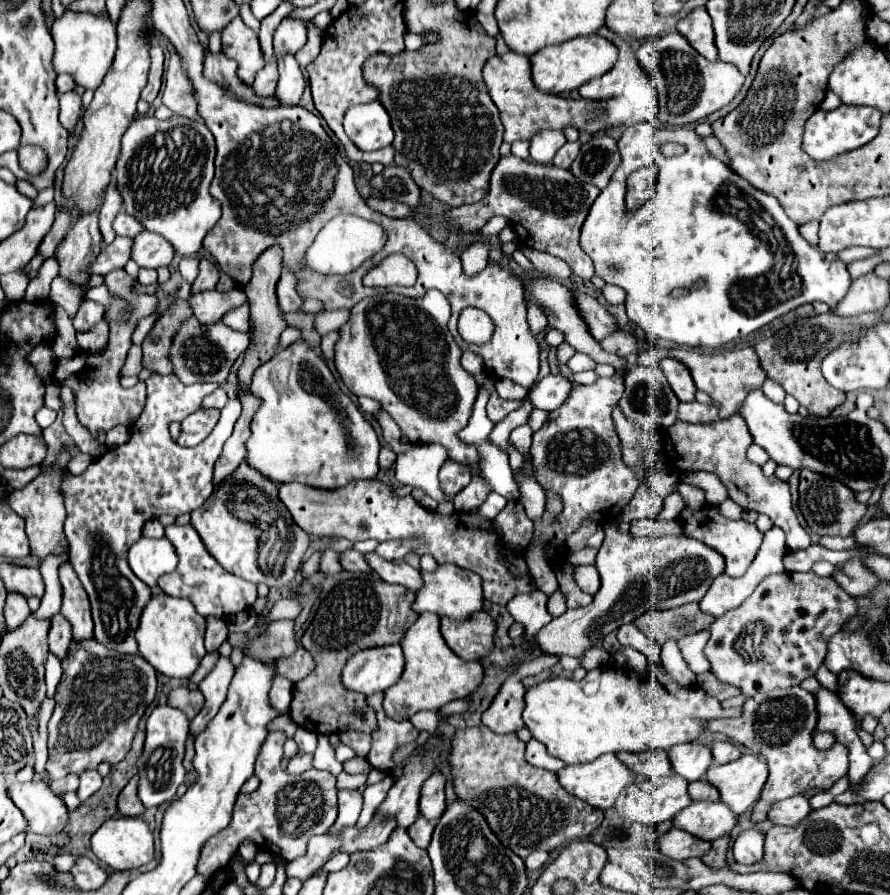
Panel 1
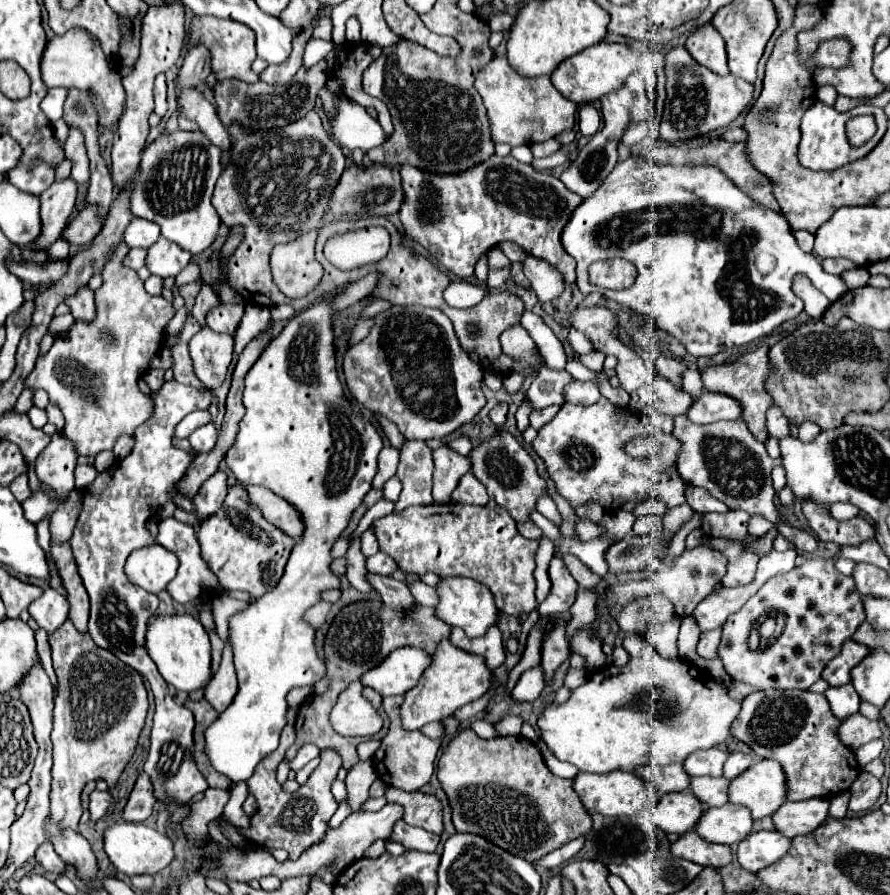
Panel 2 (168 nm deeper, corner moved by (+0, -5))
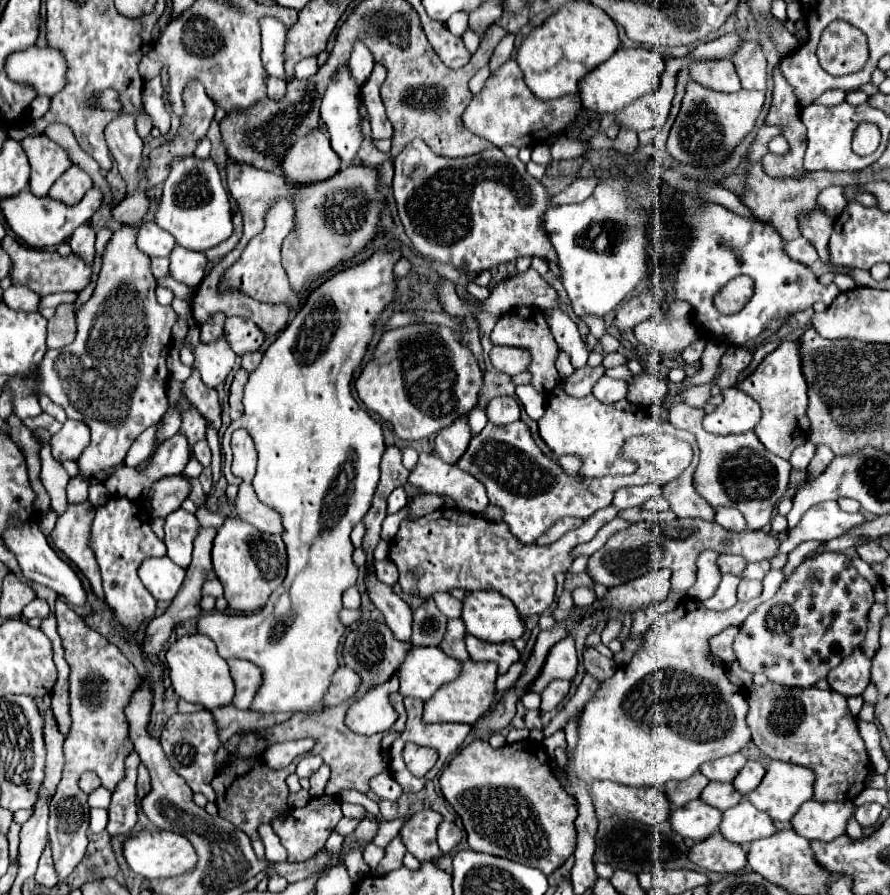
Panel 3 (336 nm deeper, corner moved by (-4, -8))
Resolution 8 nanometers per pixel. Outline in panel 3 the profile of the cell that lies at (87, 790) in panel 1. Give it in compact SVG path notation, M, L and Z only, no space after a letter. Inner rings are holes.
M133 753L127 757L127 777L111 795L109 805L109 823L107 831L111 835L127 835L131 833L133 825L137 823L137 805L135 805L135 779L137 779L137 767L139 767L139 755Z

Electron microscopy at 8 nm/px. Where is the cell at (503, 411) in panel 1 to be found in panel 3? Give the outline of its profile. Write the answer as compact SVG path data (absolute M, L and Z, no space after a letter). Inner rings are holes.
M495 397L487 407L487 417L495 425L507 425L519 419L519 403L513 397Z

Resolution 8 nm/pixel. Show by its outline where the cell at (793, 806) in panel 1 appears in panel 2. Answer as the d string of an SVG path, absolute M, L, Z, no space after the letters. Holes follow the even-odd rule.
M811 798L801 802L785 802L771 818L773 826L787 838L811 834L829 818L829 800Z

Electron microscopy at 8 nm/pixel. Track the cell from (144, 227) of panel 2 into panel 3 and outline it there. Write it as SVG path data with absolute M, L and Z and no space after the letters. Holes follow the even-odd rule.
M149 221L149 223L139 225L137 247L145 255L167 257L171 253L171 249L175 247L175 239L173 239L173 235L169 235L167 231L163 231L159 225L155 225L153 221Z

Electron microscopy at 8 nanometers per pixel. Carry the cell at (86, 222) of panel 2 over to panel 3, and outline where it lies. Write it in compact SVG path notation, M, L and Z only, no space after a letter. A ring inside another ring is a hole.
M139 187L133 193L127 193L113 209L111 209L111 217L125 225L125 223L141 223L143 215L147 211L147 197L145 191Z

